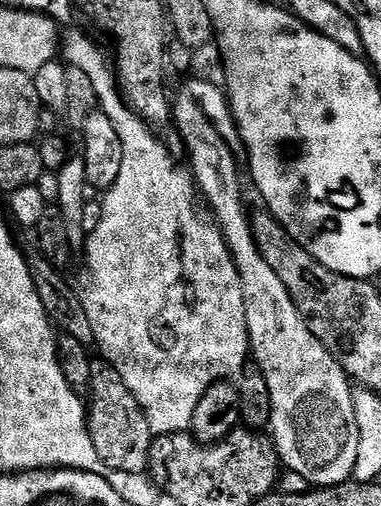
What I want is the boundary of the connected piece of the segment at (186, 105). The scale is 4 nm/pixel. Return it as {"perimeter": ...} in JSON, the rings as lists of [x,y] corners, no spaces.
{"perimeter":[[[180,94],[173,100],[173,128],[177,133],[182,147],[187,147],[187,156],[191,159],[189,163],[189,171],[193,177],[194,183],[197,185],[197,192],[200,197],[207,199],[207,204],[211,207],[214,223],[223,234],[223,241],[227,244],[227,249],[231,255],[231,260],[235,264],[235,272],[241,278],[241,294],[245,294],[245,310],[247,311],[247,337],[251,340],[250,355],[253,357],[254,363],[257,364],[261,371],[264,372],[265,380],[269,386],[269,394],[272,395],[272,414],[269,425],[269,436],[275,445],[275,451],[279,453],[279,458],[284,469],[287,468],[291,472],[296,472],[303,480],[308,480],[308,485],[315,488],[333,488],[336,484],[346,484],[352,479],[354,474],[354,466],[358,458],[358,428],[357,419],[354,414],[354,391],[352,381],[349,379],[343,367],[340,366],[333,358],[333,354],[329,354],[329,350],[325,350],[325,346],[317,338],[313,338],[311,331],[305,326],[305,322],[301,318],[301,314],[297,310],[297,306],[293,302],[293,298],[289,298],[289,290],[285,290],[285,282],[281,282],[281,278],[273,270],[273,266],[269,266],[269,262],[265,262],[265,258],[261,254],[259,247],[255,242],[255,235],[251,230],[251,219],[249,211],[243,205],[243,188],[239,185],[239,164],[240,161],[229,150],[229,146],[225,142],[225,138],[221,138],[221,134],[217,134],[217,130],[213,127],[213,122],[209,122],[209,118],[205,118],[205,110],[201,110],[201,106],[197,106],[197,102],[192,96]]]}

